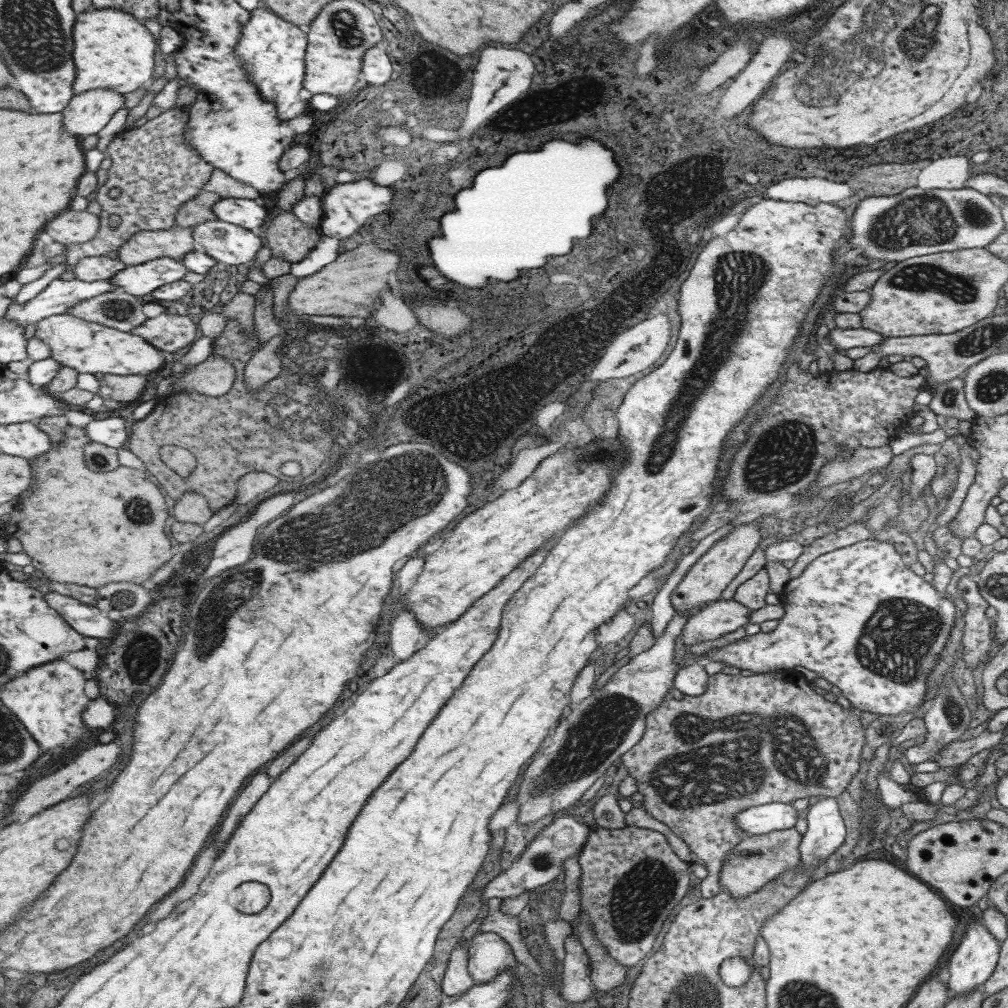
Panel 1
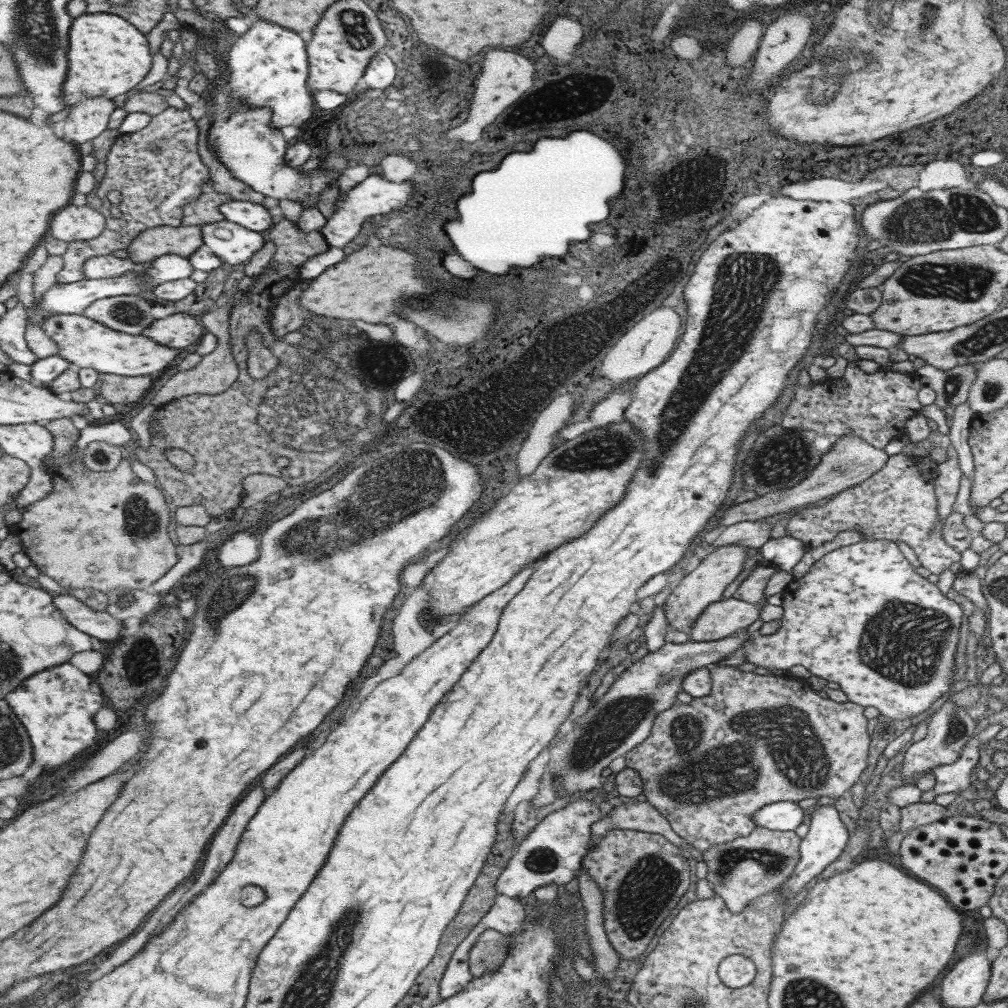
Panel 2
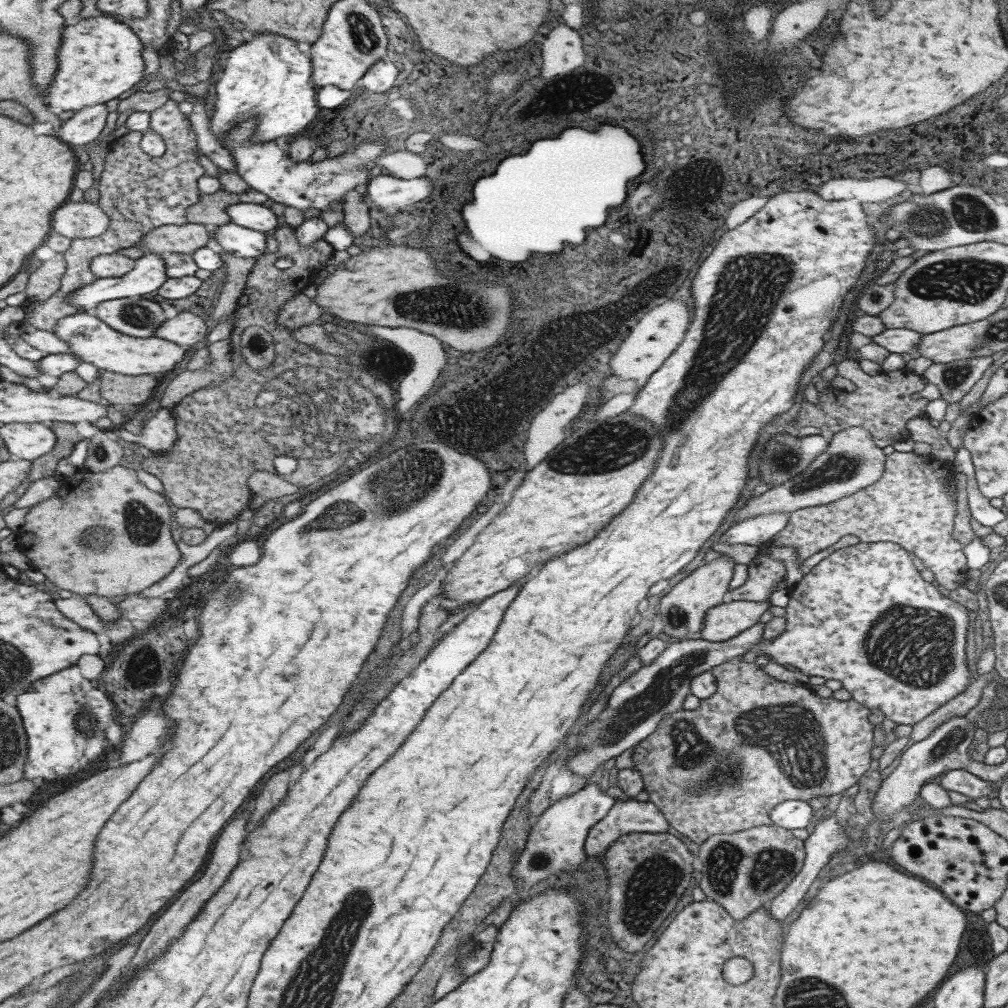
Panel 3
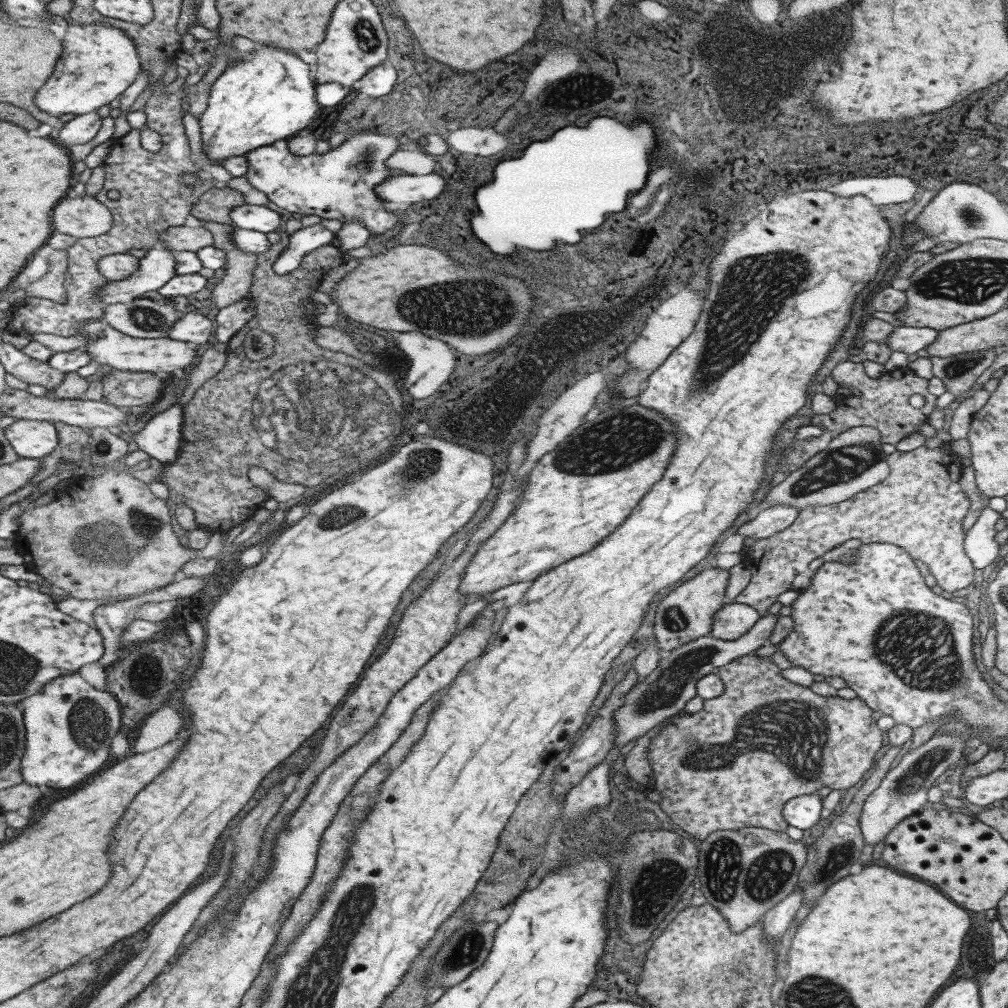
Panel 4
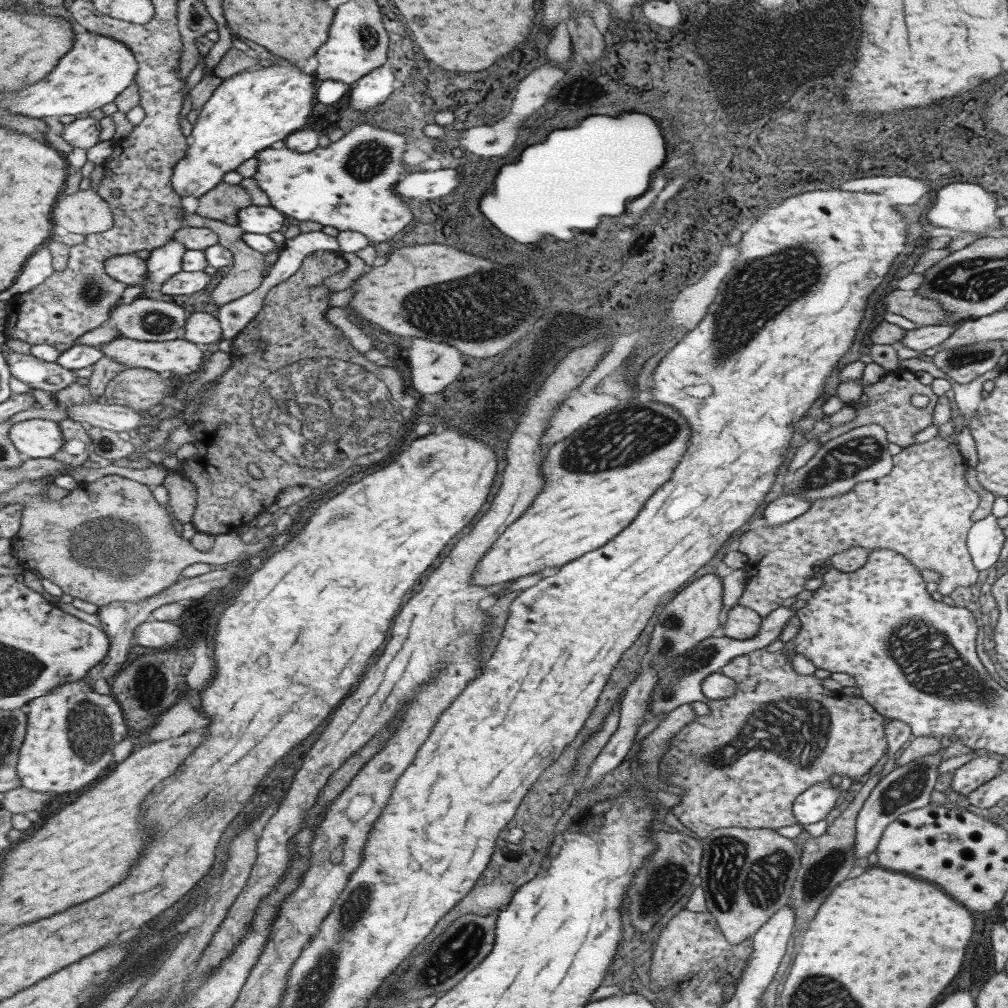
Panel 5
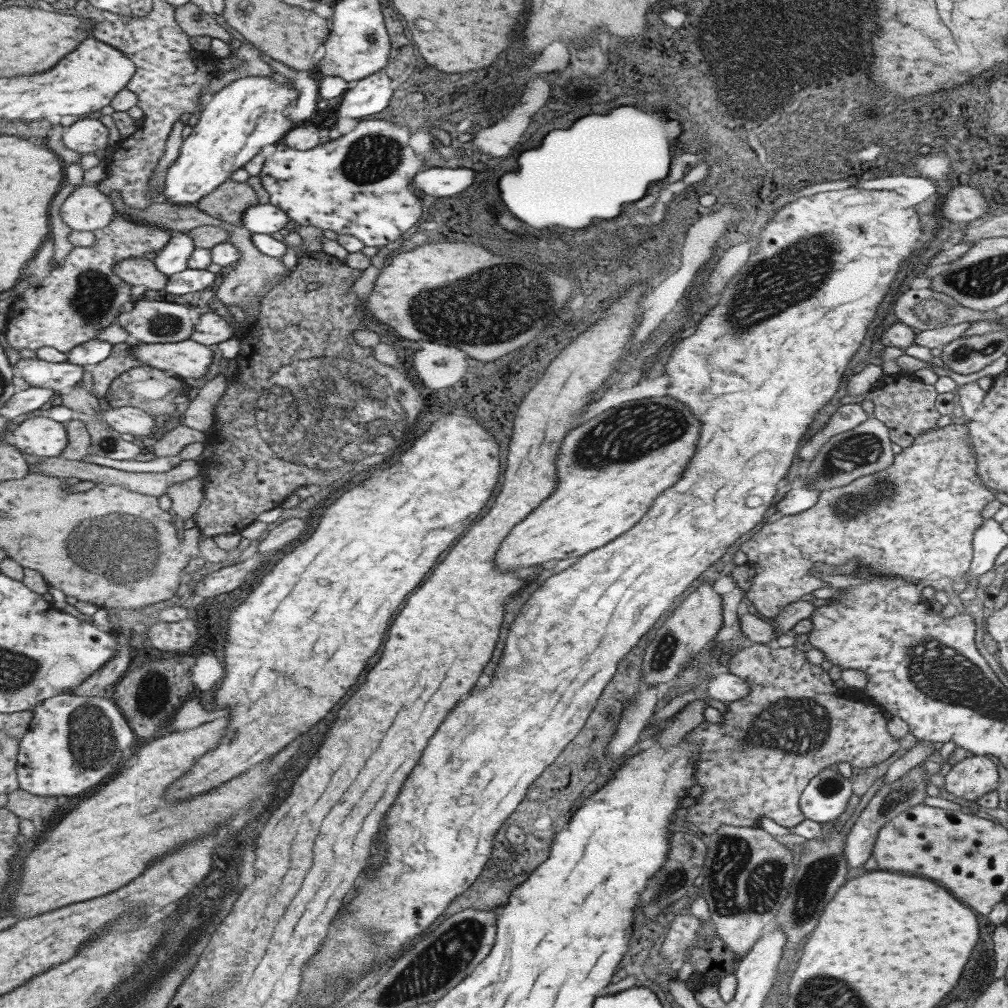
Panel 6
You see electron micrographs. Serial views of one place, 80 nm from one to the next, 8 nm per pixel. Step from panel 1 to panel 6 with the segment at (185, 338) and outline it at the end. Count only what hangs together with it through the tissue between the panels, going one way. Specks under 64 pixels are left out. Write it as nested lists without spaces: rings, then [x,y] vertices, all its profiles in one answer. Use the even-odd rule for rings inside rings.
[[[213,312],[203,313],[198,318],[196,329],[191,335],[191,340],[212,347],[220,342],[225,342],[234,336],[235,328],[231,322],[227,322],[223,316]]]

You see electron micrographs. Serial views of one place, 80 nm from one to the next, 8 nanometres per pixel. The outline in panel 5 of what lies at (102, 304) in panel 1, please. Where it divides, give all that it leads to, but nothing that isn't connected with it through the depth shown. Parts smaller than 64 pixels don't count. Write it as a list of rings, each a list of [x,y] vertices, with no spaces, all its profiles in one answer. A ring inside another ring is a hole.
[[[139,296],[132,303],[119,303],[110,317],[111,320],[115,322],[115,326],[127,338],[157,342],[181,339],[190,314],[183,306],[173,301],[161,301],[161,299],[157,301],[155,299]]]

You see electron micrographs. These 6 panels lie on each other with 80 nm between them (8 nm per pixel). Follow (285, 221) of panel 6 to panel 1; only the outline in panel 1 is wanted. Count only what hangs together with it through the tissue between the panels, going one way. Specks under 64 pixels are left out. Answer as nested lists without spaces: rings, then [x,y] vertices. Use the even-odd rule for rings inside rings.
[[[224,198],[213,206],[213,211],[219,220],[256,232],[264,230],[271,219],[269,212],[256,200],[246,198]]]

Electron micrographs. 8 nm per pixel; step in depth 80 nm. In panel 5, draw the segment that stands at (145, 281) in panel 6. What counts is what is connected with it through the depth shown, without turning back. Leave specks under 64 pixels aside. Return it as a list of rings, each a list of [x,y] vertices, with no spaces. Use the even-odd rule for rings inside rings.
[[[135,254],[121,255],[110,258],[105,264],[105,270],[119,282],[120,285],[143,286],[150,275],[149,264]]]

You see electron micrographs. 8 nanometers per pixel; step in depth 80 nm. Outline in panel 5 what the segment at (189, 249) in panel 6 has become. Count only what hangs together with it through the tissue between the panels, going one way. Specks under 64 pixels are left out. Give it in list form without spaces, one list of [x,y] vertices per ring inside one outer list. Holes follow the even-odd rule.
[[[174,239],[169,244],[150,251],[146,260],[150,275],[142,288],[160,289],[172,276],[183,271],[183,256],[186,252],[187,248]]]

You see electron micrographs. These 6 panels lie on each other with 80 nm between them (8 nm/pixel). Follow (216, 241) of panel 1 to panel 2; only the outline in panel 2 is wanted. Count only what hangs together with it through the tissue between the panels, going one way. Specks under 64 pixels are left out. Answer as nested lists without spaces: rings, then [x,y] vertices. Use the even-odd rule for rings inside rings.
[[[227,220],[202,227],[204,245],[230,265],[248,263],[268,239],[265,233]]]

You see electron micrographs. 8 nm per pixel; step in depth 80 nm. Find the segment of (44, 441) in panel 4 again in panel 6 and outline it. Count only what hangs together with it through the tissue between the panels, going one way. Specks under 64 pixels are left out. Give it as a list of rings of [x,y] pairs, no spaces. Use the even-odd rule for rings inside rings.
[[[33,416],[22,421],[12,434],[12,443],[24,454],[42,459],[63,458],[68,454],[70,440],[66,423]]]

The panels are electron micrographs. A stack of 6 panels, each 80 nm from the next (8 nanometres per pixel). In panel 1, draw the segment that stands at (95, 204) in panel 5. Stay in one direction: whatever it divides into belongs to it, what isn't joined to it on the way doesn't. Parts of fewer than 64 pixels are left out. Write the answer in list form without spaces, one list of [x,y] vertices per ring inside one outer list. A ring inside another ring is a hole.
[[[67,209],[47,225],[45,232],[52,236],[52,241],[68,246],[93,240],[100,226],[100,215]]]

